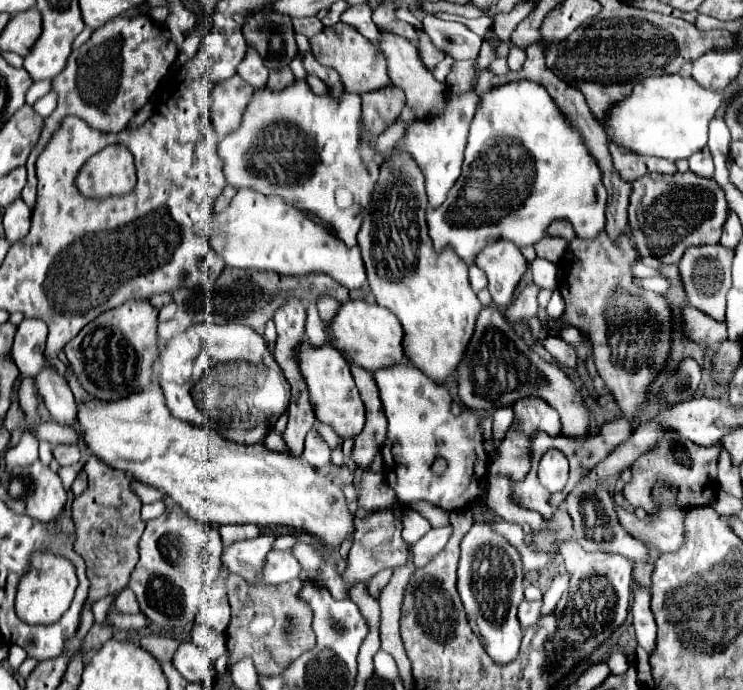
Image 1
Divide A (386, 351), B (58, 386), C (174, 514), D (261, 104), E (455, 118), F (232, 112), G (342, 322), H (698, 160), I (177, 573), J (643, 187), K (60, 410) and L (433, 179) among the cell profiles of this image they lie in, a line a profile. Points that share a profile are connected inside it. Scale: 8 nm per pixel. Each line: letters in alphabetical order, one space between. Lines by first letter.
A G
B K
C I
D
E L
F
H
J

